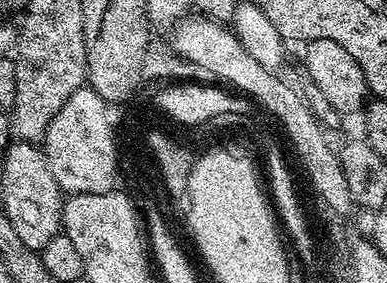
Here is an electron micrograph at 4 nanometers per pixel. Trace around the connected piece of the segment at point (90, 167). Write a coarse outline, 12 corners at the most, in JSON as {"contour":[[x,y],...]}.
{"contour":[[89,85],[43,140],[62,192],[102,195],[119,179],[110,108]]}

